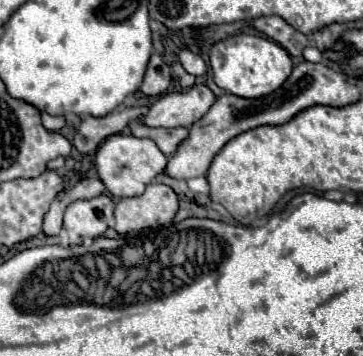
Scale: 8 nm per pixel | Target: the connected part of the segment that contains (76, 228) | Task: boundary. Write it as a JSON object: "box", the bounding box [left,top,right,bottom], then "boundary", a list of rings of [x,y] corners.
{"box":[65,194,113,242],"boundary":[[[101,194],[91,200],[79,200],[65,210],[65,230],[71,242],[101,236],[113,220],[113,200]]]}

